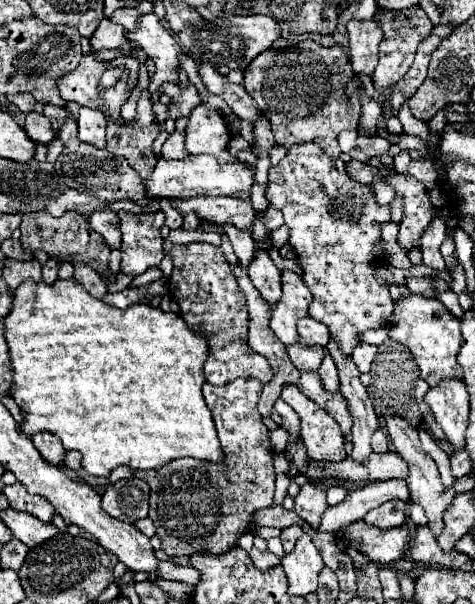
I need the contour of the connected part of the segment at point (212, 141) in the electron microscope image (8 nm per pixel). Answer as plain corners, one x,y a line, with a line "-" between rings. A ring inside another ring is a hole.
197,106
189,114
185,132
185,148
189,154
211,154
221,162
235,160
227,152
231,132
225,126
225,118
211,108

